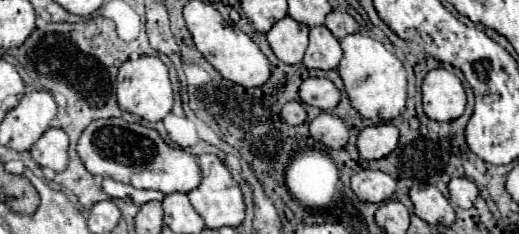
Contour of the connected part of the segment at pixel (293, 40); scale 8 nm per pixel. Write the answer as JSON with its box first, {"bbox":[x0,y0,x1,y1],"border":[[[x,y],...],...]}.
{"bbox":[265,16,309,64],"border":[[[285,16],[283,20],[275,22],[273,28],[265,36],[267,36],[271,50],[281,62],[299,64],[307,48],[307,34],[309,34],[307,26]]]}

